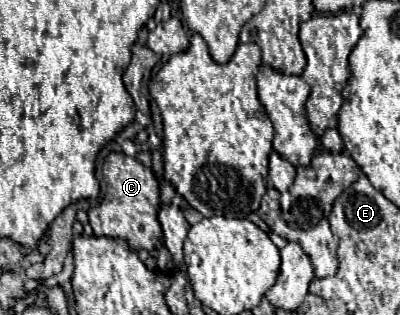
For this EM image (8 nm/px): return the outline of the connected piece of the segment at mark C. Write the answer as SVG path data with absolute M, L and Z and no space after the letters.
M110 153L104 159L102 173L106 181L106 195L96 207L88 211L92 229L98 233L98 225L100 225L102 235L122 237L136 251L156 249L162 239L162 229L156 217L156 209L160 205L160 193L158 193L158 181L154 179L154 173L148 167L144 167L138 159L128 157L124 153Z

